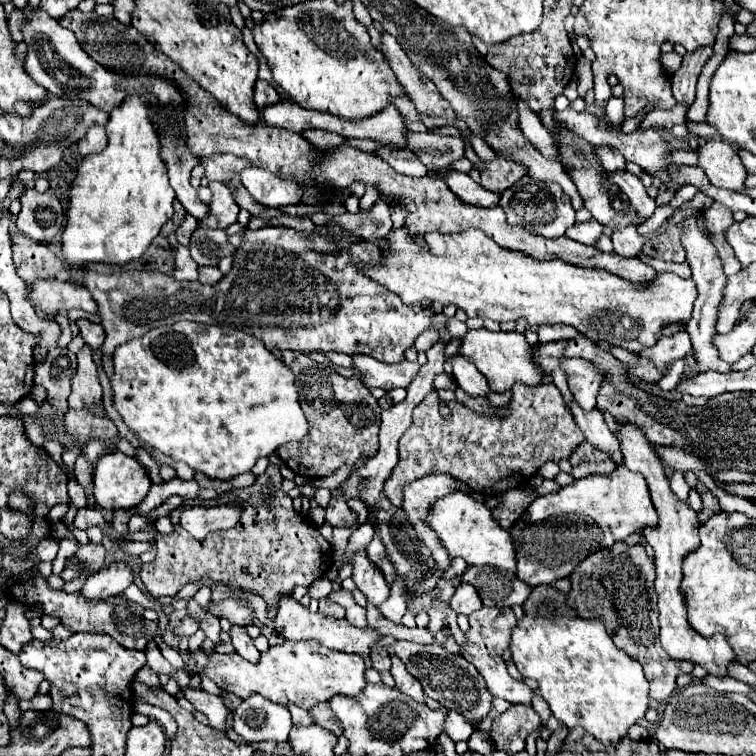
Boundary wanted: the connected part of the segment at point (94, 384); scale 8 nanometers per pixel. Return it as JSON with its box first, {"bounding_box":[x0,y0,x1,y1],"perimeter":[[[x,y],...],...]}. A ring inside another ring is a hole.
{"bounding_box":[68,346,102,408],"perimeter":[[[82,346],[78,352],[78,372],[72,378],[72,394],[68,398],[70,408],[94,408],[102,404],[102,386],[98,382],[98,368],[92,360],[90,346]]]}

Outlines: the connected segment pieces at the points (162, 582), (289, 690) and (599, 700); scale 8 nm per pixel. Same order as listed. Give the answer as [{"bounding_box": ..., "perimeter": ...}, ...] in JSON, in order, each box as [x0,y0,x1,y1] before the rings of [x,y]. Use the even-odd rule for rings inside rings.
[{"bounding_box":[140,466,332,606],"perimeter":[[[276,466],[258,478],[250,488],[244,488],[244,506],[240,522],[226,532],[212,532],[204,540],[192,538],[178,524],[178,510],[170,512],[176,524],[170,536],[156,536],[156,560],[142,564],[140,578],[152,598],[166,598],[180,592],[182,586],[200,578],[214,582],[242,586],[256,592],[268,604],[276,606],[278,596],[292,594],[294,586],[310,586],[316,578],[324,576],[332,564],[332,546],[322,538],[316,526],[292,506],[292,498],[280,488],[280,472]],[[264,486],[272,486],[272,498],[260,498]]]},{"bounding_box":[206,640,368,710],"perimeter":[[[286,640],[278,646],[270,646],[262,652],[258,664],[250,664],[238,654],[212,654],[206,674],[224,690],[234,692],[240,698],[248,698],[252,694],[262,694],[272,702],[294,702],[300,708],[310,710],[312,706],[330,700],[336,694],[358,696],[368,684],[364,678],[366,664],[360,654],[348,654],[338,650],[328,650],[315,640]]]},{"bounding_box":[510,618,648,748],"perimeter":[[[528,618],[518,620],[518,626],[512,632],[510,644],[512,660],[524,678],[538,680],[538,688],[542,698],[550,704],[552,716],[556,716],[570,730],[580,726],[588,734],[592,734],[606,748],[620,742],[628,728],[644,718],[648,710],[648,680],[644,676],[642,666],[630,658],[626,652],[614,646],[606,628],[600,620],[584,620],[584,618]]]}]

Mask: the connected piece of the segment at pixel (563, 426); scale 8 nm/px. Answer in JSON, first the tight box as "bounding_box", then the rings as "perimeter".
{"bounding_box":[384,382,584,507],"perimeter":[[[518,382],[514,388],[512,396],[512,412],[508,418],[488,418],[488,416],[478,416],[472,410],[452,402],[450,404],[450,416],[440,414],[440,404],[438,404],[438,394],[432,390],[416,408],[412,416],[410,428],[404,432],[400,438],[400,458],[398,464],[394,466],[390,478],[384,484],[384,492],[388,500],[396,507],[402,506],[402,486],[408,482],[414,482],[416,478],[422,478],[424,474],[432,472],[442,472],[442,474],[452,474],[460,482],[466,482],[466,486],[472,492],[486,494],[486,496],[498,496],[502,492],[514,490],[518,486],[524,486],[526,480],[532,480],[540,466],[546,464],[548,460],[560,462],[568,460],[570,454],[584,442],[584,434],[580,428],[574,424],[570,410],[566,408],[566,402],[560,394],[560,390],[554,384],[540,384],[540,386],[524,386]]]}

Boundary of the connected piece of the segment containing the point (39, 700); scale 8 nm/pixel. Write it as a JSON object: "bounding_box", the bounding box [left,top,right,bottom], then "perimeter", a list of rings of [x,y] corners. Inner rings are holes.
{"bounding_box":[18,694,52,712],"perimeter":[[[36,694],[36,696],[34,696],[32,700],[28,700],[28,702],[18,702],[18,706],[20,706],[20,710],[22,710],[22,712],[26,712],[26,710],[46,712],[46,710],[50,710],[52,702],[50,702],[50,696],[48,696],[48,694],[46,694],[46,696]]]}

